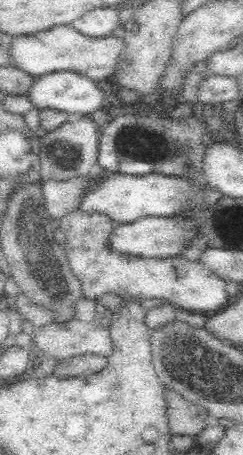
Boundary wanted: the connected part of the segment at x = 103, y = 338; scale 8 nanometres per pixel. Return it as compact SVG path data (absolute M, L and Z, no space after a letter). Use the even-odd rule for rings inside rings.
M74 318L59 324L46 324L36 329L31 345L42 354L58 360L84 354L110 357L113 352L109 330L97 323Z

